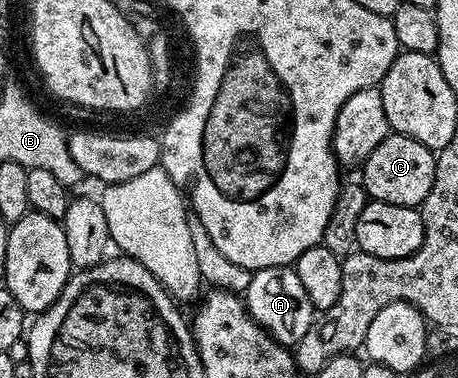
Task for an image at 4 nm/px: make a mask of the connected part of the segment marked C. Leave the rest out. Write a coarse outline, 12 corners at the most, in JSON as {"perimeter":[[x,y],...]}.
{"perimeter":[[390,132],[359,178],[372,201],[417,208],[437,154]]}

